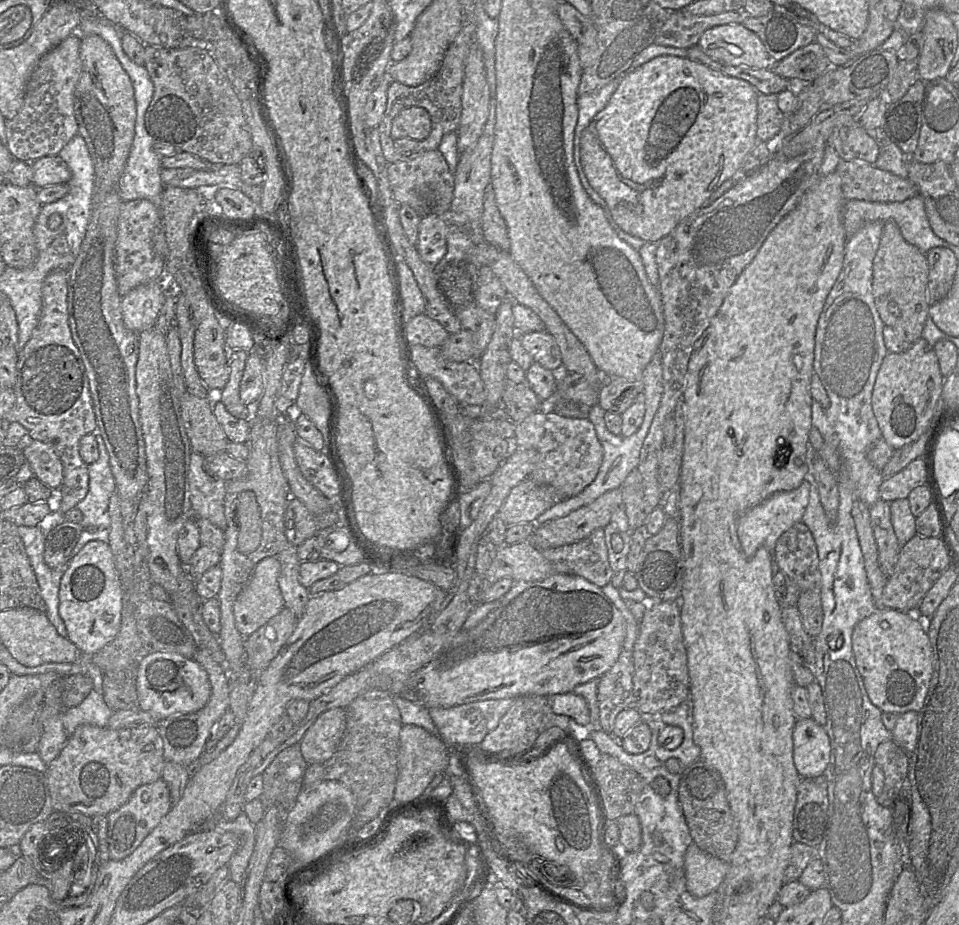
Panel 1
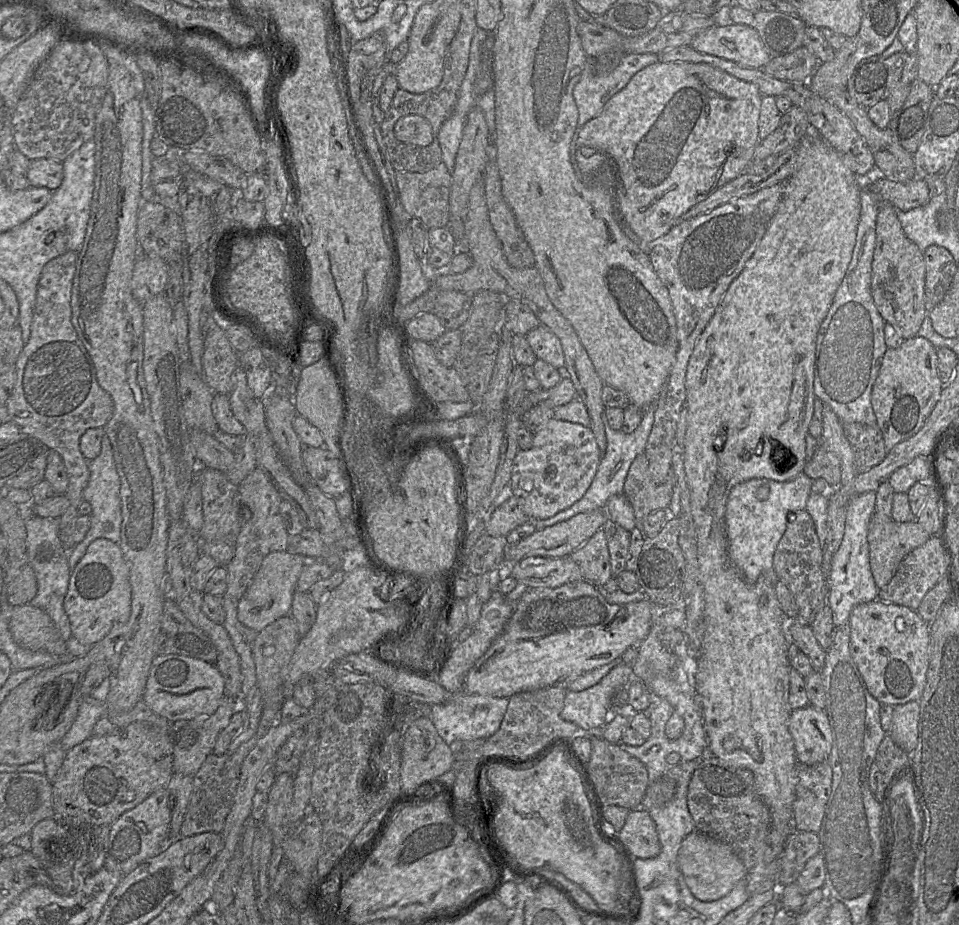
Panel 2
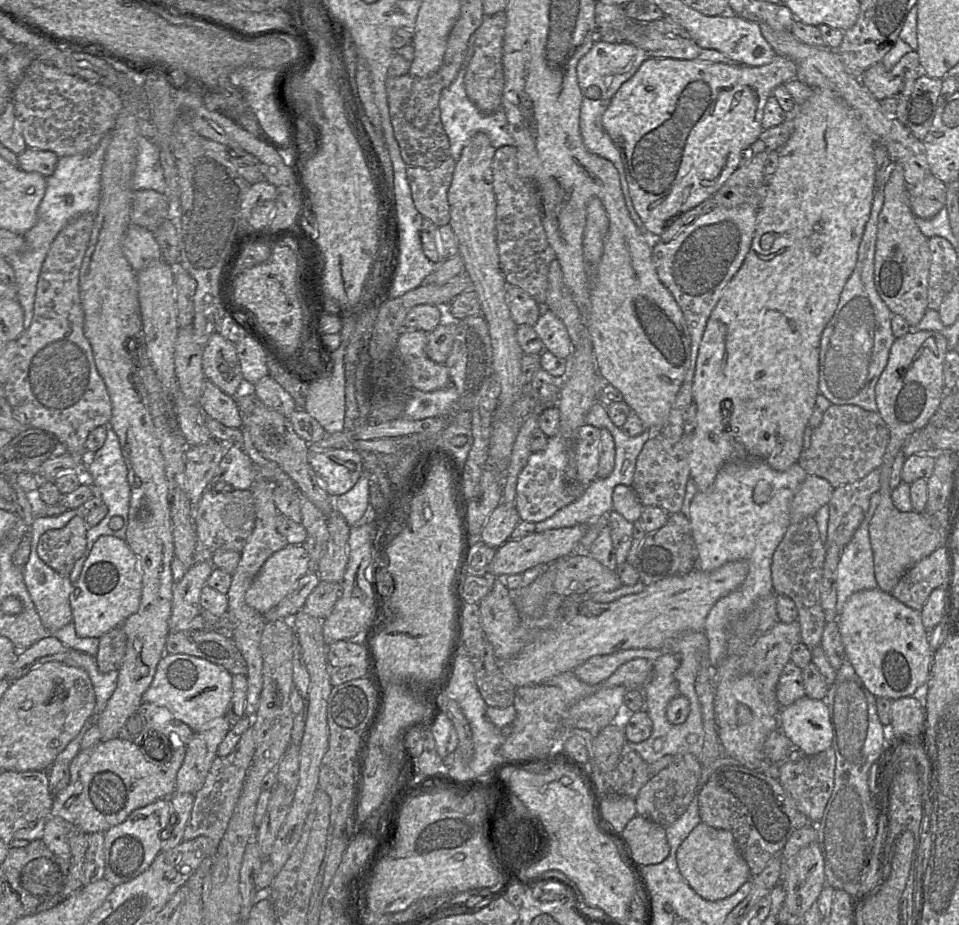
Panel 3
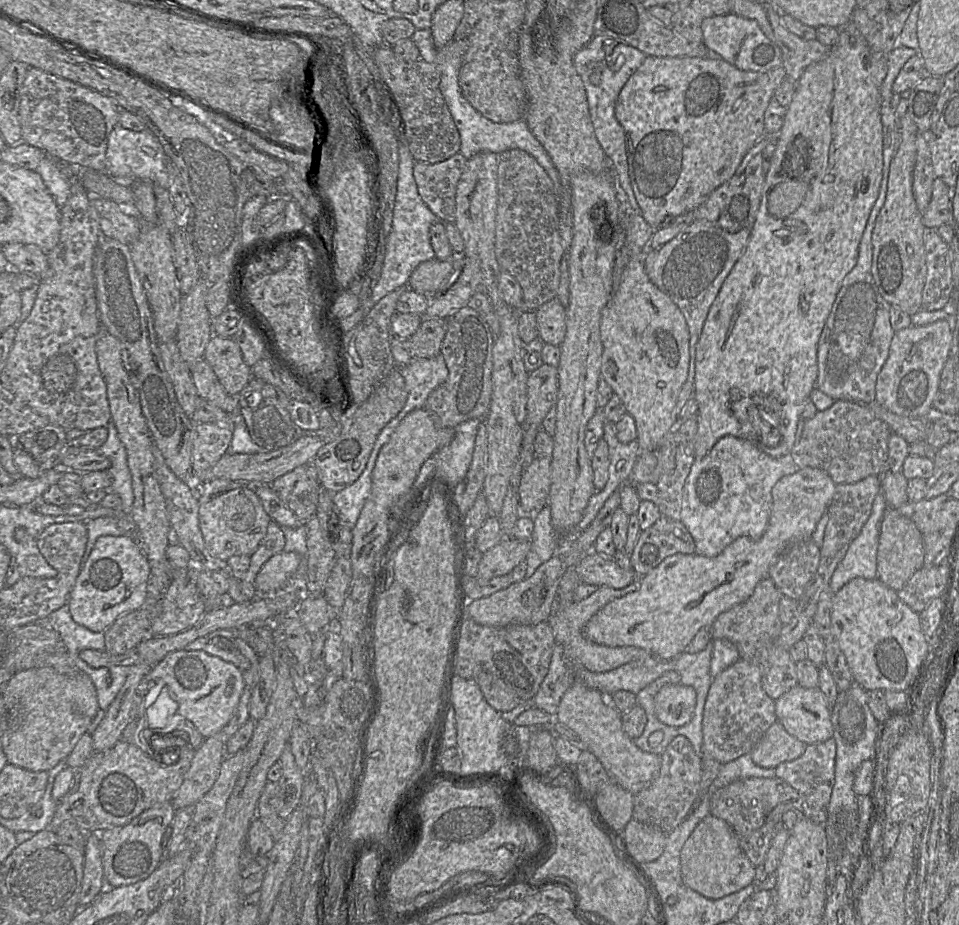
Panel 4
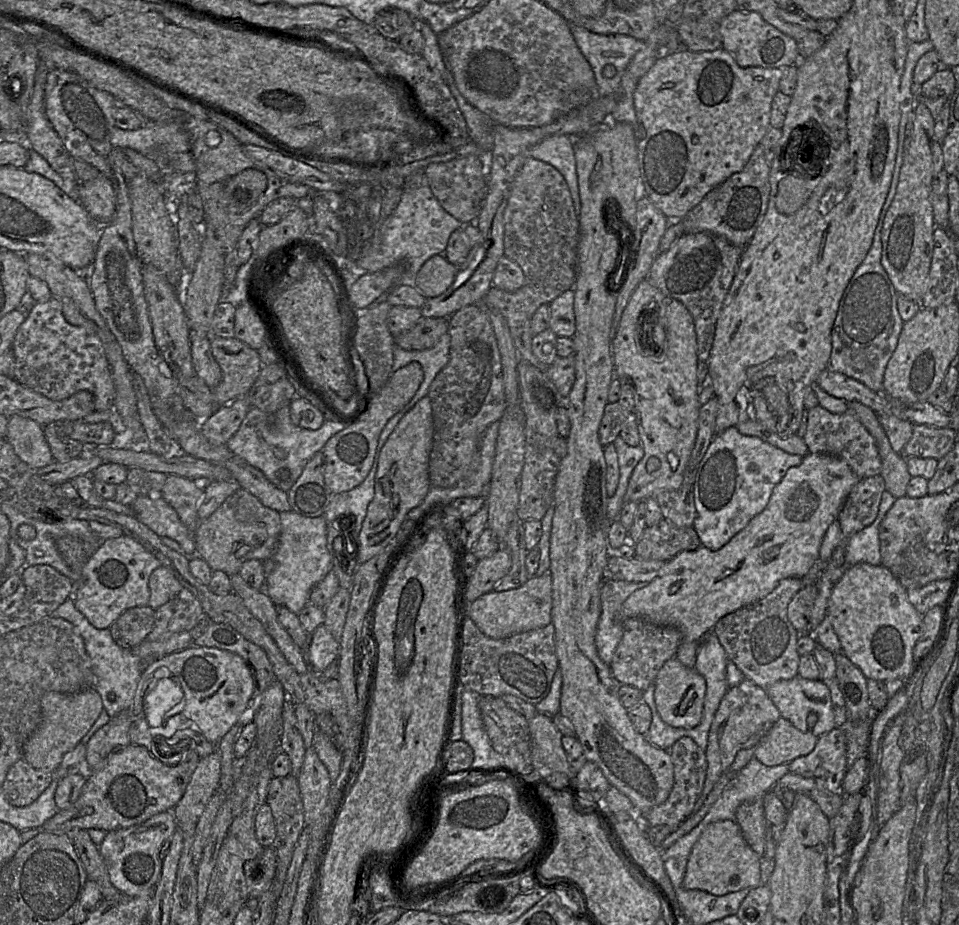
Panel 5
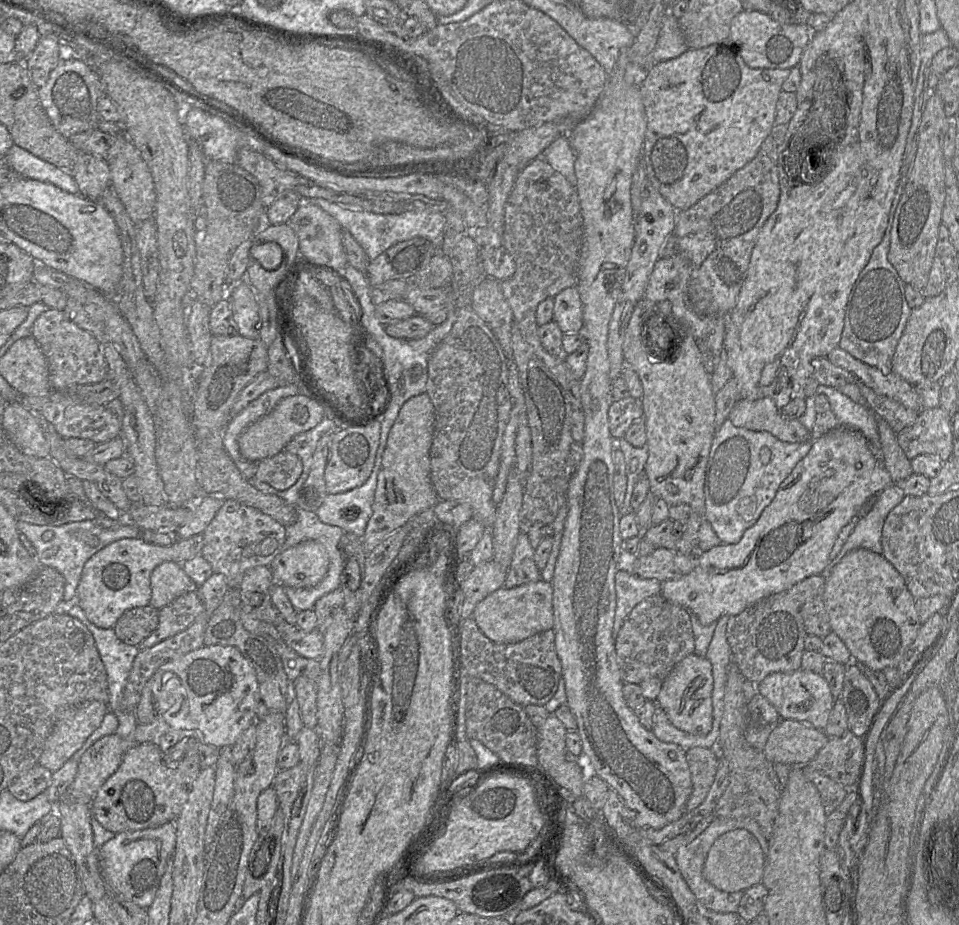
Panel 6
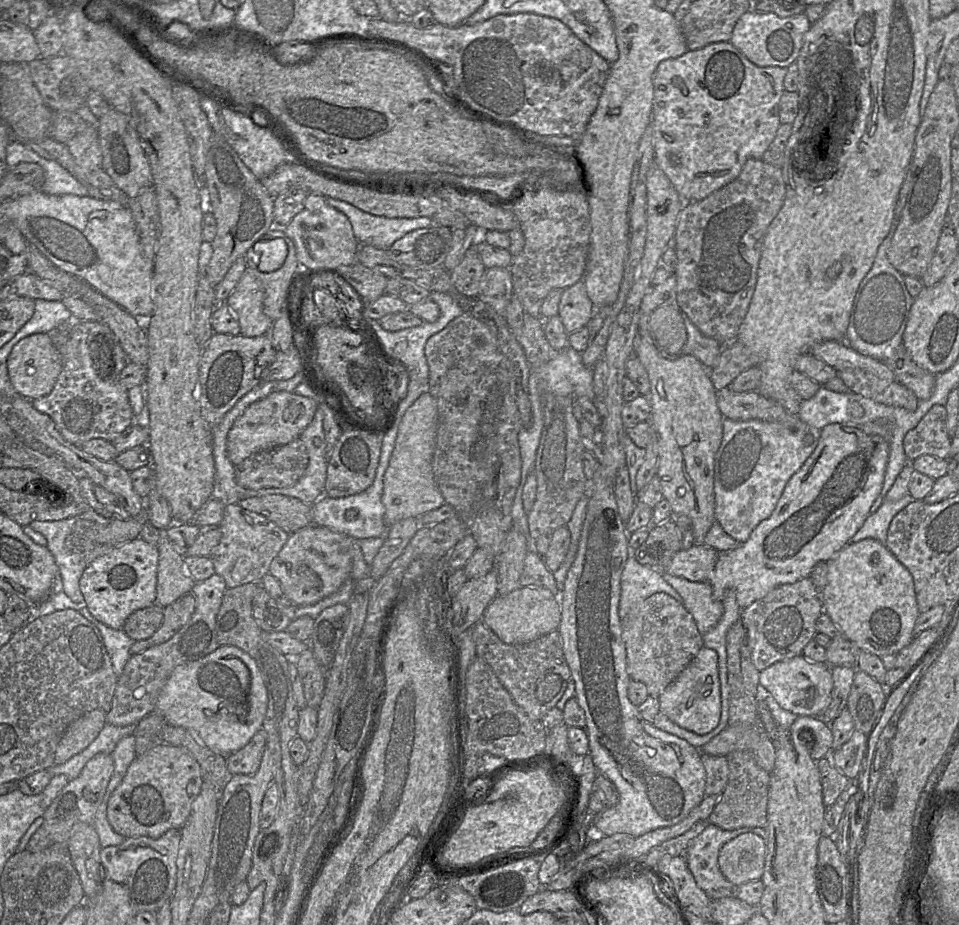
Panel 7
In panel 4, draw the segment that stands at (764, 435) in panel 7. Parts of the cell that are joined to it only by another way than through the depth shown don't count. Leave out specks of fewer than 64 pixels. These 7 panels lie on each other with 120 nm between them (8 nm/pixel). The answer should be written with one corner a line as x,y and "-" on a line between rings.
731,435
722,437
706,456
695,460
683,490
681,522
695,542
695,554
715,557
740,536
759,540
768,525
773,487
781,478
795,473
798,469
791,454
775,458
750,439

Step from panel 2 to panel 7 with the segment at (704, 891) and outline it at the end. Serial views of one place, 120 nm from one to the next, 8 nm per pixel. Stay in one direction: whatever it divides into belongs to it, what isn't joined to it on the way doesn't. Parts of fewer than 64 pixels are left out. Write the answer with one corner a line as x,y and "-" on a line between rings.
743,833
721,847
718,865
723,876
739,887
761,879
765,857
765,840
757,834

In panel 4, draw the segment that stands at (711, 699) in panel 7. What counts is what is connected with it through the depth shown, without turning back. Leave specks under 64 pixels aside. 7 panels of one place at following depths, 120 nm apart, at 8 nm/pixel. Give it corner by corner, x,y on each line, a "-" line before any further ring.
681,683
666,684
655,696
655,713
662,723
679,727
691,720
695,704
693,687

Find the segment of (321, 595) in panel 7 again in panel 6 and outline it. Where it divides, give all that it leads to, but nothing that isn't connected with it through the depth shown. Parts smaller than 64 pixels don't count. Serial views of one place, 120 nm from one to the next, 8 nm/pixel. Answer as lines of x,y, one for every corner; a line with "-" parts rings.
308,540
281,552
269,567
275,582
293,588
309,588
322,581
328,566
325,547

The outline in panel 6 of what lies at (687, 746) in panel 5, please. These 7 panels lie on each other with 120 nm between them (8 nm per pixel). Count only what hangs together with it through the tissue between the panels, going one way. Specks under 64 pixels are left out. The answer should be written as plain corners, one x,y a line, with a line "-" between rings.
693,747
686,751
691,773
692,792
685,804
685,812
700,805
714,781
718,767
717,749

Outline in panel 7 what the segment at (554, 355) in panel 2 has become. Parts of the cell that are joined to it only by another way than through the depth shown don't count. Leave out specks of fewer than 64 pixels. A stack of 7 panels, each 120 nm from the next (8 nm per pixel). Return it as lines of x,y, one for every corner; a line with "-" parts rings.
583,281
563,290
557,316
568,335
585,327
594,312

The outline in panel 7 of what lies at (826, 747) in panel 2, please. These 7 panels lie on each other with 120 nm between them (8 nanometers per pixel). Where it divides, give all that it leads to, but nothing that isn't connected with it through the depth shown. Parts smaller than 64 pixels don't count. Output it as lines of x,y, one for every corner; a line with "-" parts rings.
798,655
775,662
759,672
759,684
782,709
797,716
820,717
831,702
833,681
830,668
826,663
815,663

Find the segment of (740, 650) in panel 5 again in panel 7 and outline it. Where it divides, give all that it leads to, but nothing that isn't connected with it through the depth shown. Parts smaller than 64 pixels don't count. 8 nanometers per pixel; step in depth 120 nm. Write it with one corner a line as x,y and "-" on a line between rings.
810,577
793,584
779,585
765,597
742,609
740,621
746,630
756,669
761,672
775,662
802,655
804,647
816,634
816,621
822,612
820,592

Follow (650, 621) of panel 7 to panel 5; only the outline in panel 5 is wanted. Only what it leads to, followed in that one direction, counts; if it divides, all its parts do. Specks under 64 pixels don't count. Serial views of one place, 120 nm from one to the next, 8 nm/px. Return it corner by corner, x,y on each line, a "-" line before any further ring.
629,618
624,621
623,635
619,642
610,669
617,684
633,686
645,691
654,684
655,679
664,663
674,658
682,643
681,632
671,626
659,626
642,618

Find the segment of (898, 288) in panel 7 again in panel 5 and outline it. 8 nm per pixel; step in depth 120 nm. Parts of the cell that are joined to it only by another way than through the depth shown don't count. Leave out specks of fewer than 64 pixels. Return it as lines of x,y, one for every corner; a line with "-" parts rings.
878,220
873,242
850,279
831,331
832,350
827,369
853,378
872,391
885,392
884,372
899,339
904,321
897,310
898,292
881,265
881,229

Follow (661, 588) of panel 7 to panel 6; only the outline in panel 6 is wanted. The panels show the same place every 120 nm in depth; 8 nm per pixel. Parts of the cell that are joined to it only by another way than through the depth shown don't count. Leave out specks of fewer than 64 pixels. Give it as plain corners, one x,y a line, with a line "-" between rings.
623,568
615,575
616,610
612,635
616,639
624,619
643,599
658,595
661,582
656,579
641,578

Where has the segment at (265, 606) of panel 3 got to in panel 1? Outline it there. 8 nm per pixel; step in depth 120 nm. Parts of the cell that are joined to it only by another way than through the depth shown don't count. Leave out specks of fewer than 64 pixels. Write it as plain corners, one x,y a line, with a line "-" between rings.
276,556
264,558
238,595
233,611
236,627
244,637
257,631
285,607
278,585
280,568

